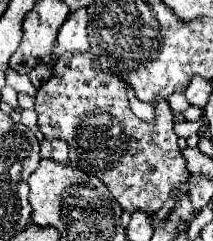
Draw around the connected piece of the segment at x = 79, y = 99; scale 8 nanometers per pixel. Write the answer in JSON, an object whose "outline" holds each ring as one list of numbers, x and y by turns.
{"outline":[[81,52,77,56,63,54,55,64,55,74,47,84,43,84,37,92,35,112,39,116,39,128,47,140,61,138,69,146,69,164,103,180,115,200,127,212,145,212,151,214,163,206,163,202,171,196,175,184,185,182,187,162,179,152,177,134,173,132,173,114,167,100,159,100,155,106,155,122,141,122,133,112,127,100,127,82,119,76,105,74,99,68,97,58,91,52]]}

